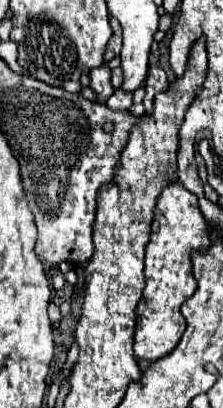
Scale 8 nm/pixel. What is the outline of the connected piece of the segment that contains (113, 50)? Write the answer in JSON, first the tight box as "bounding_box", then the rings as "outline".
{"bounding_box":[104,17,122,61],"outline":[[[114,17],[110,19],[110,25],[112,25],[112,29],[114,29],[114,35],[112,35],[112,39],[110,39],[108,47],[106,47],[104,61],[112,61],[112,59],[120,53],[120,49],[122,49],[122,27],[120,27],[120,23],[118,23]]]}

